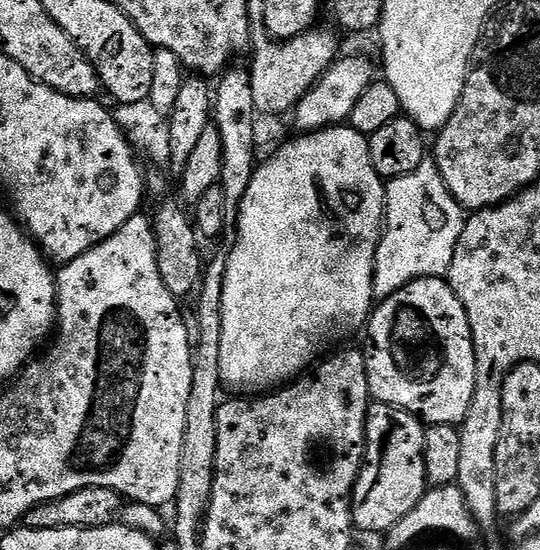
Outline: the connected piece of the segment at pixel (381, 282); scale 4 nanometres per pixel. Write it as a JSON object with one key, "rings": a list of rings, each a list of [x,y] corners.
{"rings":[[[426,158],[418,170],[387,181],[384,189],[384,231],[374,262],[374,293],[383,298],[427,276],[447,277],[454,250],[464,229],[465,209],[450,194],[435,159]]]}

